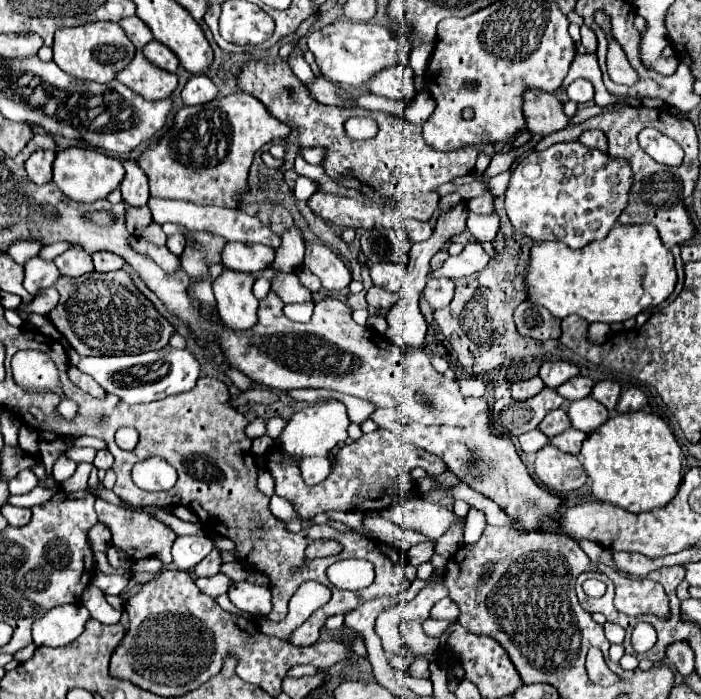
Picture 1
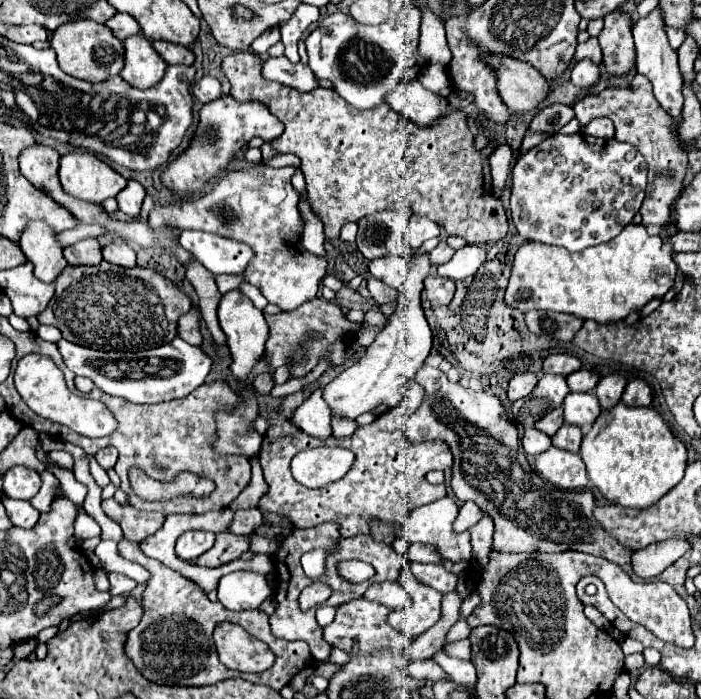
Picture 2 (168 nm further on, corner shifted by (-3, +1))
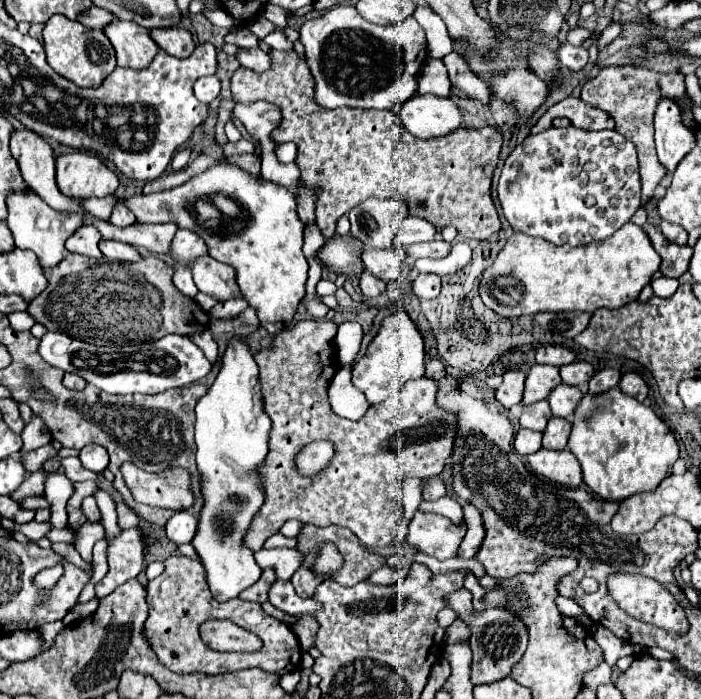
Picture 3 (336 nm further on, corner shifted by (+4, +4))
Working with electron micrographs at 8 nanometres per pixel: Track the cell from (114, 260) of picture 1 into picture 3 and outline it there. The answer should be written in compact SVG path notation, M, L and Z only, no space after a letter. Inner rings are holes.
M100 240L100 250L106 258L110 260L128 260L128 262L138 262L142 256L132 248L130 244L116 242L116 240Z

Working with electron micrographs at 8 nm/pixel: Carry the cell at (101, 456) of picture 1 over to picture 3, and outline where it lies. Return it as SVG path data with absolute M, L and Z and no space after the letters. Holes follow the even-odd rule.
M90 444L90 446L84 446L80 450L80 462L84 468L100 474L106 470L108 466L108 452L104 446L98 446L98 444Z

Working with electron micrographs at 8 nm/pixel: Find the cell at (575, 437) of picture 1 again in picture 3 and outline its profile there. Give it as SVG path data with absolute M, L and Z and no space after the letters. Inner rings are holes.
M552 418L544 430L544 440L542 446L548 450L564 450L568 444L572 424L570 420L564 418Z

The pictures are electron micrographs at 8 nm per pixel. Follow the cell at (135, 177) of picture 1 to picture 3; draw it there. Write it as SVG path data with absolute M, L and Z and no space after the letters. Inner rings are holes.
M116 202L114 210L112 210L112 216L110 216L110 222L112 222L114 226L124 228L124 226L134 224L134 222L136 222L136 216L132 214L132 210L130 210L124 202Z

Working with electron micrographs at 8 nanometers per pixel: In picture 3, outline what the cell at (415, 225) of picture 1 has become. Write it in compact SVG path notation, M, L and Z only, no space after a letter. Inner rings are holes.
M406 216L400 224L400 230L396 234L396 244L410 246L416 242L426 242L434 238L434 226L418 216Z

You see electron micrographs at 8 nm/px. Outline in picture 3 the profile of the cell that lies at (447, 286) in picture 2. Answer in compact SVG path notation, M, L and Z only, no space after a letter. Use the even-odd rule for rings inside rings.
M418 274L412 282L412 290L422 300L434 300L440 294L440 276L438 274Z

